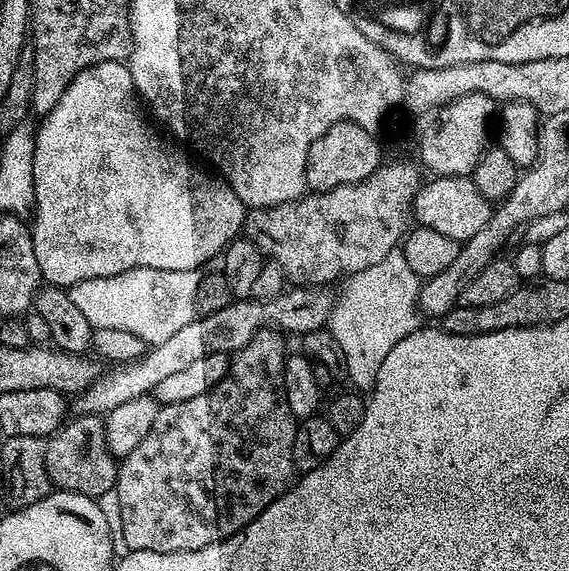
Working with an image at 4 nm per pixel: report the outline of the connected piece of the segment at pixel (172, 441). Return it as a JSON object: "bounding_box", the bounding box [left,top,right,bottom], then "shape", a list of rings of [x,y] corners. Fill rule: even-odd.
{"bounding_box":[114,329,298,553],"shape":[[[261,329],[253,335],[251,341],[245,345],[240,351],[235,352],[231,356],[228,364],[228,375],[221,383],[213,389],[202,393],[202,397],[194,397],[191,401],[178,401],[177,403],[163,404],[158,413],[158,417],[154,417],[154,425],[150,425],[150,433],[146,433],[146,438],[138,444],[138,449],[134,449],[134,453],[130,453],[126,458],[119,460],[118,470],[116,472],[116,485],[114,488],[114,496],[116,495],[116,507],[120,510],[120,527],[118,523],[118,535],[124,538],[125,548],[128,551],[157,551],[158,553],[178,553],[179,551],[200,551],[206,545],[214,545],[215,543],[223,543],[225,539],[229,539],[231,535],[240,534],[240,530],[250,525],[250,521],[254,521],[254,517],[258,517],[258,513],[262,513],[262,509],[266,509],[278,497],[287,495],[294,482],[294,464],[292,461],[292,450],[294,449],[294,437],[298,426],[298,419],[292,415],[287,405],[287,399],[284,396],[283,369],[286,358],[286,350],[284,351],[285,336],[276,329]]]}

